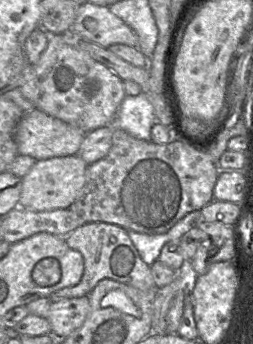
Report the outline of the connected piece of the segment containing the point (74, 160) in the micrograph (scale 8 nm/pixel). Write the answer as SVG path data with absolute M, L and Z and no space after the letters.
M77 154L37 160L22 177L19 207L33 211L50 211L69 208L79 197L85 184L88 164Z

